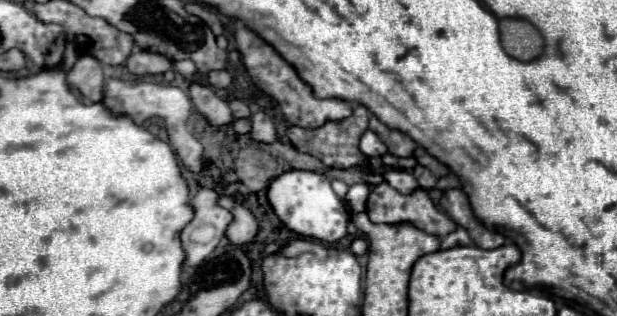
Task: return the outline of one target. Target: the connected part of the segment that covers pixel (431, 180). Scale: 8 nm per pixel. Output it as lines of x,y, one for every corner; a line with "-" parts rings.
416,165
414,167
414,177
418,179
418,185
422,187
422,189
432,189
432,187
436,187
436,183
438,183
438,177
430,171
430,169
426,169
426,167
422,167
422,165

